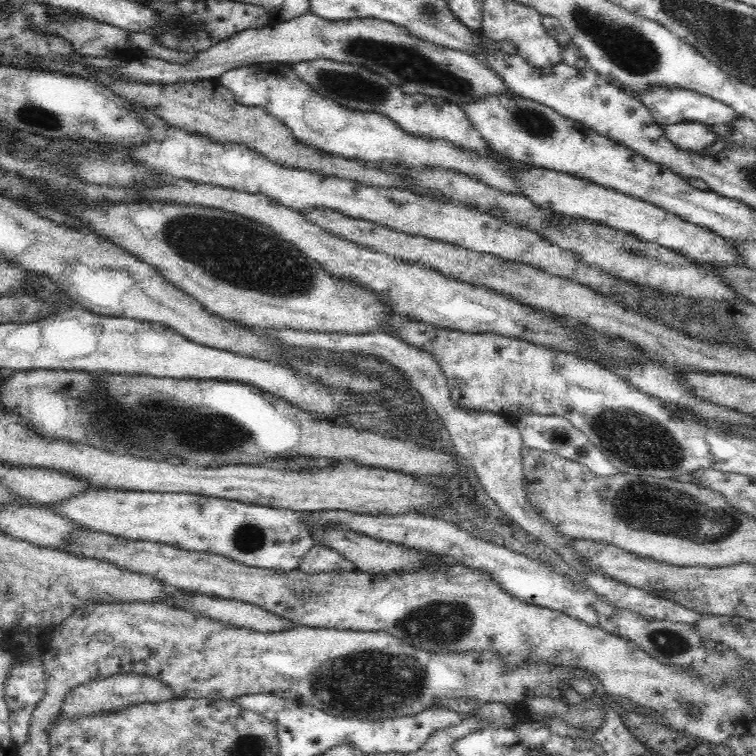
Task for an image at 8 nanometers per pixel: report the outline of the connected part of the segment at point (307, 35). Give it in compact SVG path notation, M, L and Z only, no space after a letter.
M306 13L293 18L288 22L276 23L274 26L266 26L259 29L248 29L212 45L210 49L200 52L194 58L194 62L186 65L172 64L158 58L142 56L140 59L108 59L84 57L78 58L84 65L95 68L100 72L100 68L113 70L117 74L123 74L130 80L138 82L163 82L164 84L174 84L182 80L200 80L220 78L225 72L248 66L254 63L280 62L290 66L300 64L300 62L314 62L316 60L330 60L339 64L348 64L364 67L390 81L392 85L400 87L404 94L420 94L442 99L448 104L462 107L468 103L475 103L477 100L487 96L506 95L506 97L522 97L513 94L507 88L502 79L480 58L466 54L458 50L446 49L433 42L428 42L418 38L408 32L402 26L396 26L391 22L386 22L377 18L352 19L345 21L327 21L319 16Z

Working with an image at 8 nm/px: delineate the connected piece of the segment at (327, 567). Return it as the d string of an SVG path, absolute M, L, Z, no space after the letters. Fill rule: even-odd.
M323 545L313 546L300 561L298 569L306 574L320 574L326 571L357 571L353 562L344 558L336 550Z

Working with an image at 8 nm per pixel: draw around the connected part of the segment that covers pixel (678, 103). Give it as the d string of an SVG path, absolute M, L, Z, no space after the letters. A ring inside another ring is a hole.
M606 76L606 80L612 85L618 87L618 89L640 99L640 103L650 111L652 117L659 125L669 125L672 123L680 123L684 121L701 122L702 124L728 124L731 120L736 118L736 111L733 111L726 104L714 100L712 97L698 94L692 90L686 90L684 88L670 88L669 86L652 86L648 90L629 90L623 84L620 84L613 76Z

